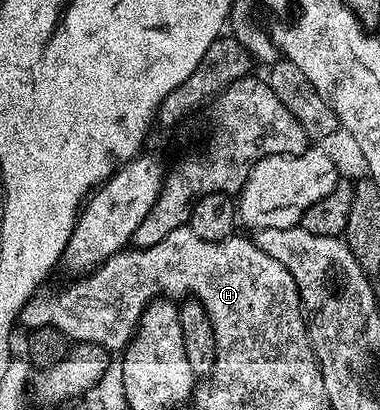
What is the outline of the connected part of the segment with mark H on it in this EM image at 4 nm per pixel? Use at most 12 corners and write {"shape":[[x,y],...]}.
{"shape":[[188,226],[128,247],[18,323],[122,350],[156,298],[200,300],[219,362],[293,326],[293,274]]}

